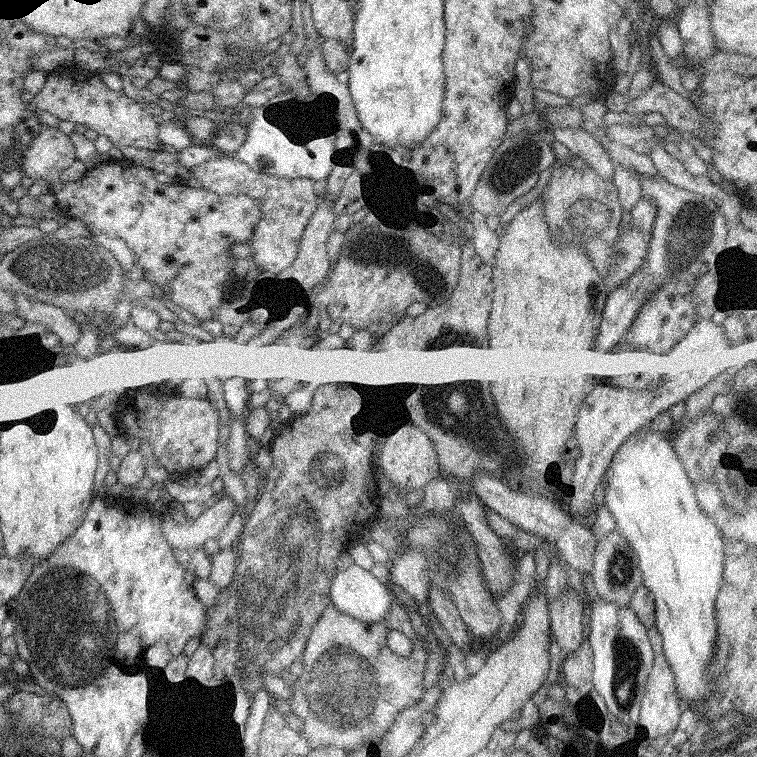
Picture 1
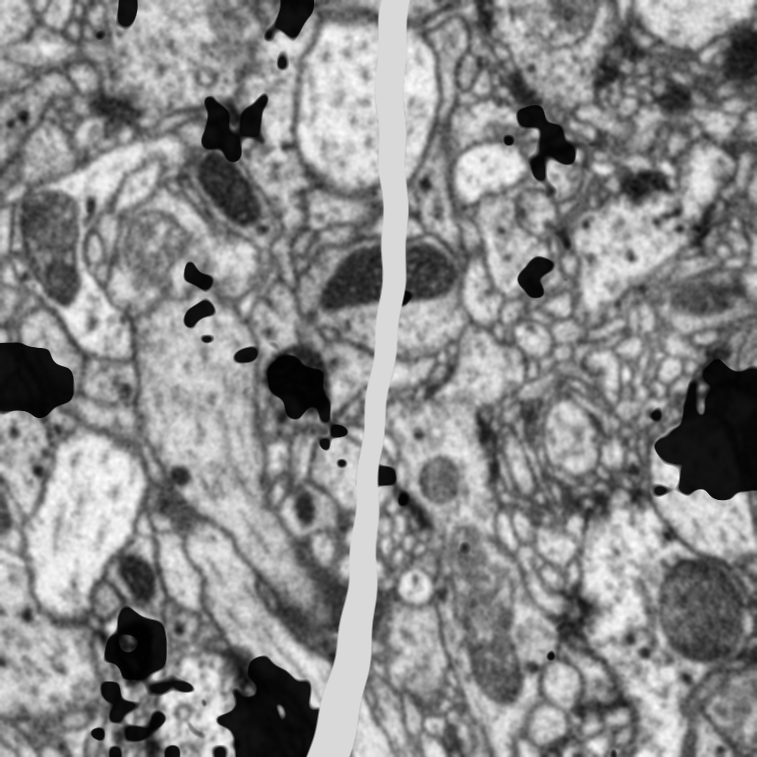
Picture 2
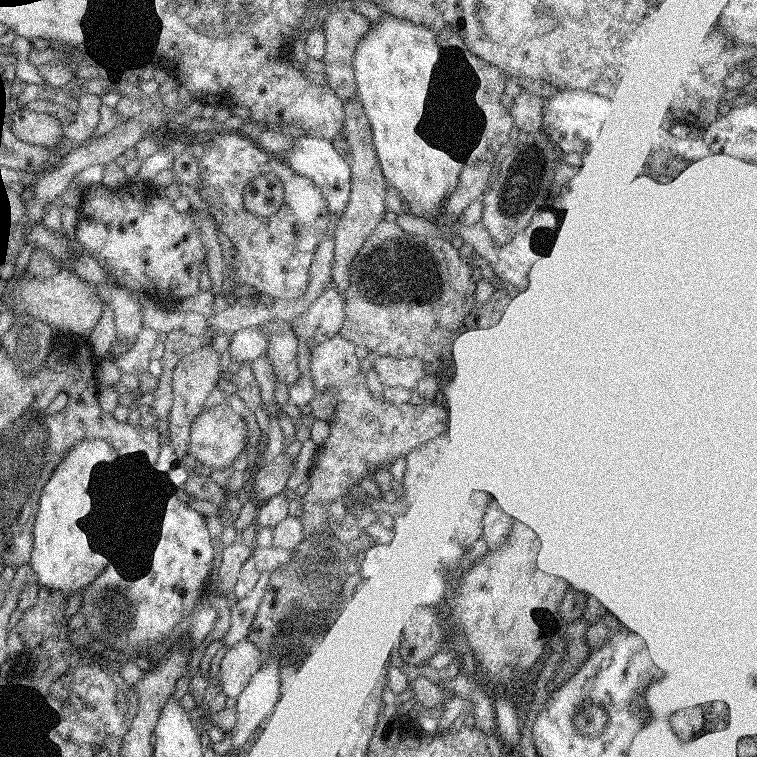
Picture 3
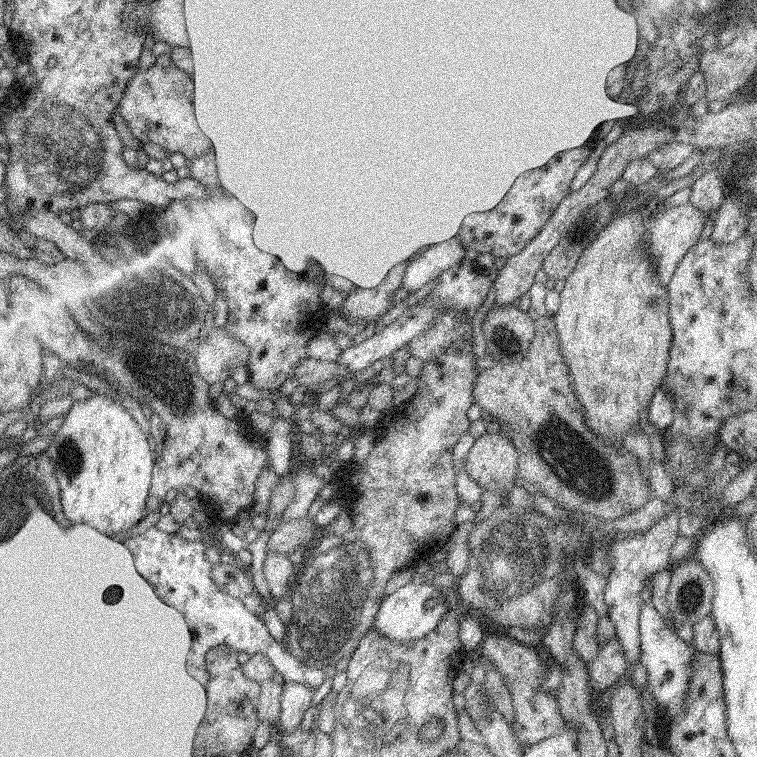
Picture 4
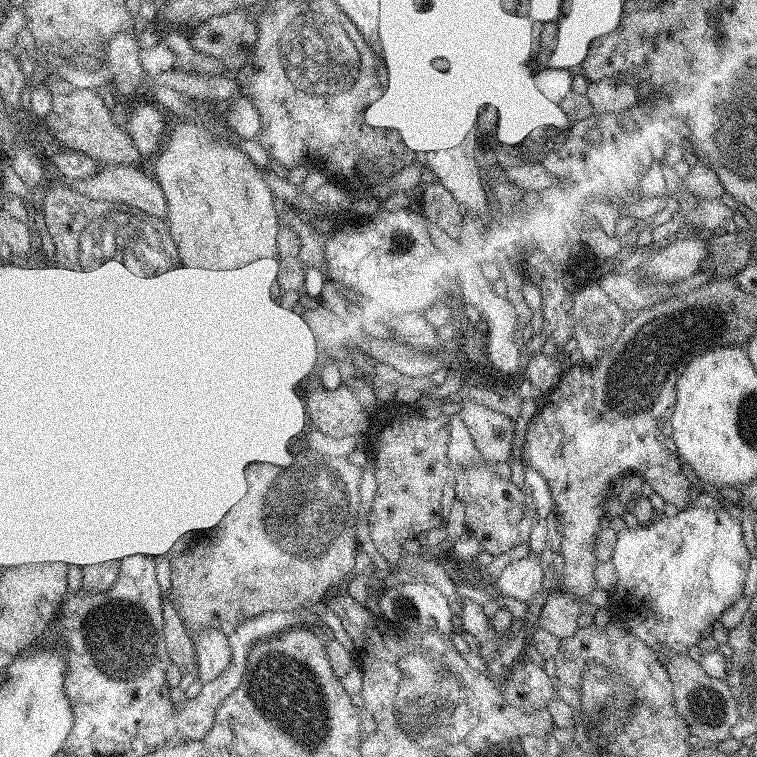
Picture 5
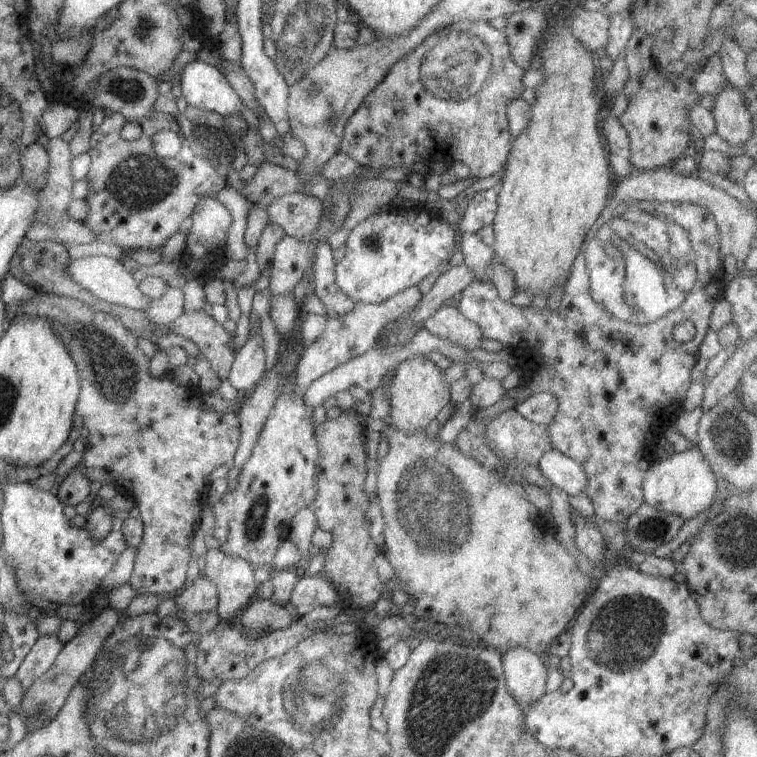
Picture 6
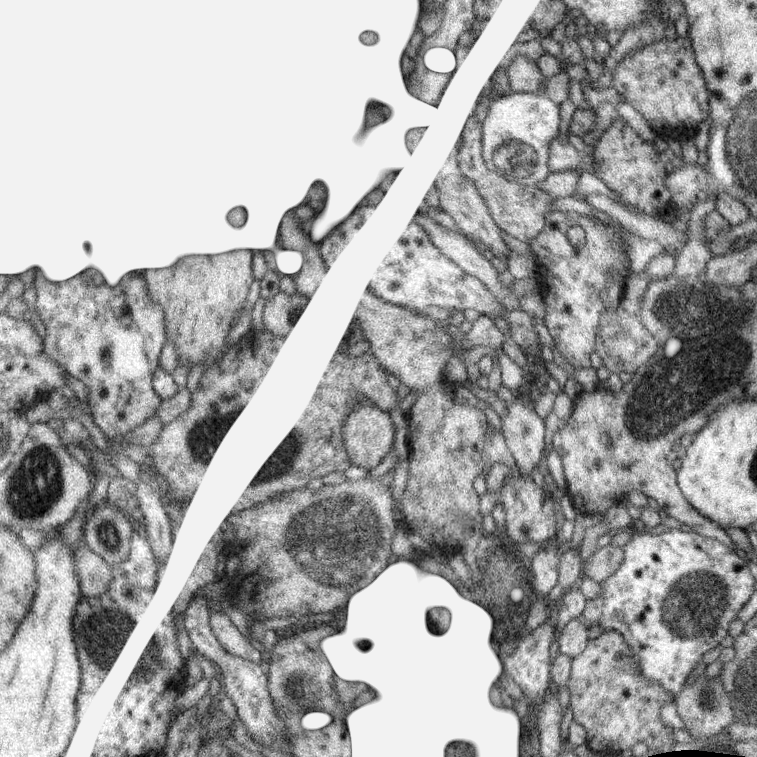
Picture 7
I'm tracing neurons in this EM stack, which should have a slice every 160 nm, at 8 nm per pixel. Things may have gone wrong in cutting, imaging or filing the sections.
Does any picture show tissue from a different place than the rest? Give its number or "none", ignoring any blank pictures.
none

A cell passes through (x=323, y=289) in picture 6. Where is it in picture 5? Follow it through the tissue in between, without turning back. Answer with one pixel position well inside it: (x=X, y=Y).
(x=437, y=204)

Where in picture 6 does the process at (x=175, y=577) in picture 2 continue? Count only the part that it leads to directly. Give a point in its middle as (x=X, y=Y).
(x=524, y=670)

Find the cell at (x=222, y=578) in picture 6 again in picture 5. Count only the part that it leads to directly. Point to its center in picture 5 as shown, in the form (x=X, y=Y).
(x=521, y=580)

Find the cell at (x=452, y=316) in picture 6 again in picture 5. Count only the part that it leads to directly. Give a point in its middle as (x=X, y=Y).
(x=317, y=325)

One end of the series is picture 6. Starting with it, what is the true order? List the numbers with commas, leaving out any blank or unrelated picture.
6, 5, 7, 4, 1, 2, 3

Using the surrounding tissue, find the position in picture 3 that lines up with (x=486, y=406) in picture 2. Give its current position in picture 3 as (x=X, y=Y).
(x=316, y=405)

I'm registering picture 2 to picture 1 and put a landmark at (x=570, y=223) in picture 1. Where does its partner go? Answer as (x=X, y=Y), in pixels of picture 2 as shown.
(x=169, y=246)

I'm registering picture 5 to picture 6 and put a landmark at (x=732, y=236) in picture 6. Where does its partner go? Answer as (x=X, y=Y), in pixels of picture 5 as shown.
(x=34, y=228)

